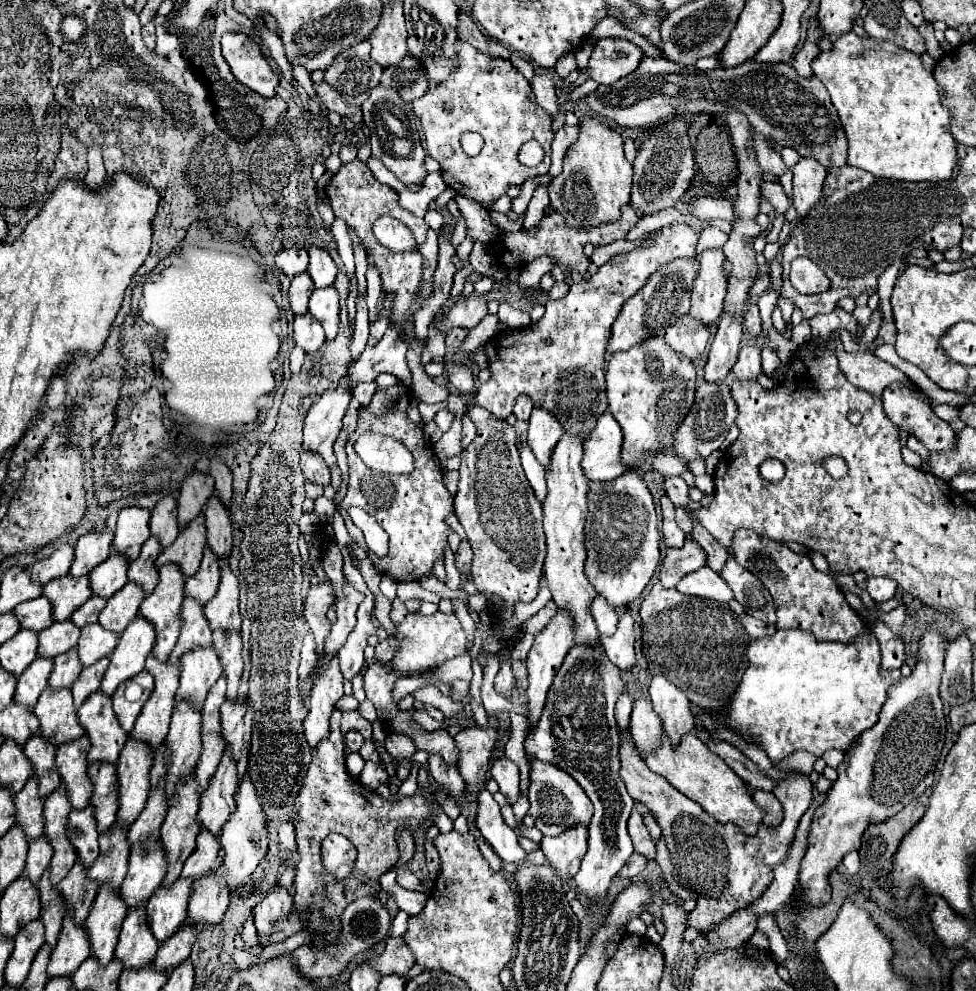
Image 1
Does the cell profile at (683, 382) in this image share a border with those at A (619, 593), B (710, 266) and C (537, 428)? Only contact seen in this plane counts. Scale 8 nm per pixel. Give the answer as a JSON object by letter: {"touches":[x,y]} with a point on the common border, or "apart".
{"A":{"touches":[635,472]},"B":"apart","C":"apart"}

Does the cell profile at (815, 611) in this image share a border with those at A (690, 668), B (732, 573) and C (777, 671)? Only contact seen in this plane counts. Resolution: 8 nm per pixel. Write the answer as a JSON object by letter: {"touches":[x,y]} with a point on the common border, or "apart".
{"A":"apart","B":{"touches":[762,584]},"C":{"touches":[823,640]}}

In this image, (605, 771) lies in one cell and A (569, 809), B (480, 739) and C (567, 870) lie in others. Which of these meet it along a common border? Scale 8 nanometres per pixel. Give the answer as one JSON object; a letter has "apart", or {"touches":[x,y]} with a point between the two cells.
{"A":{"touches":[576,782]},"B":"apart","C":{"touches":[583,856]}}

